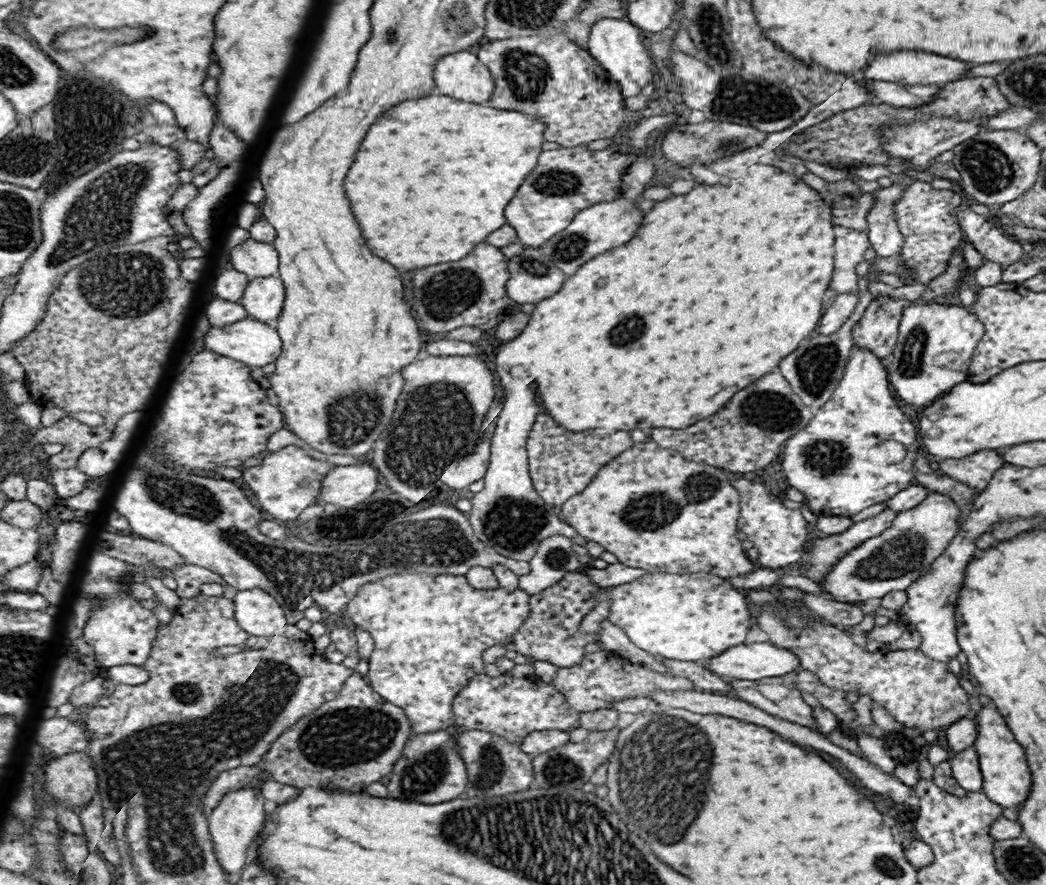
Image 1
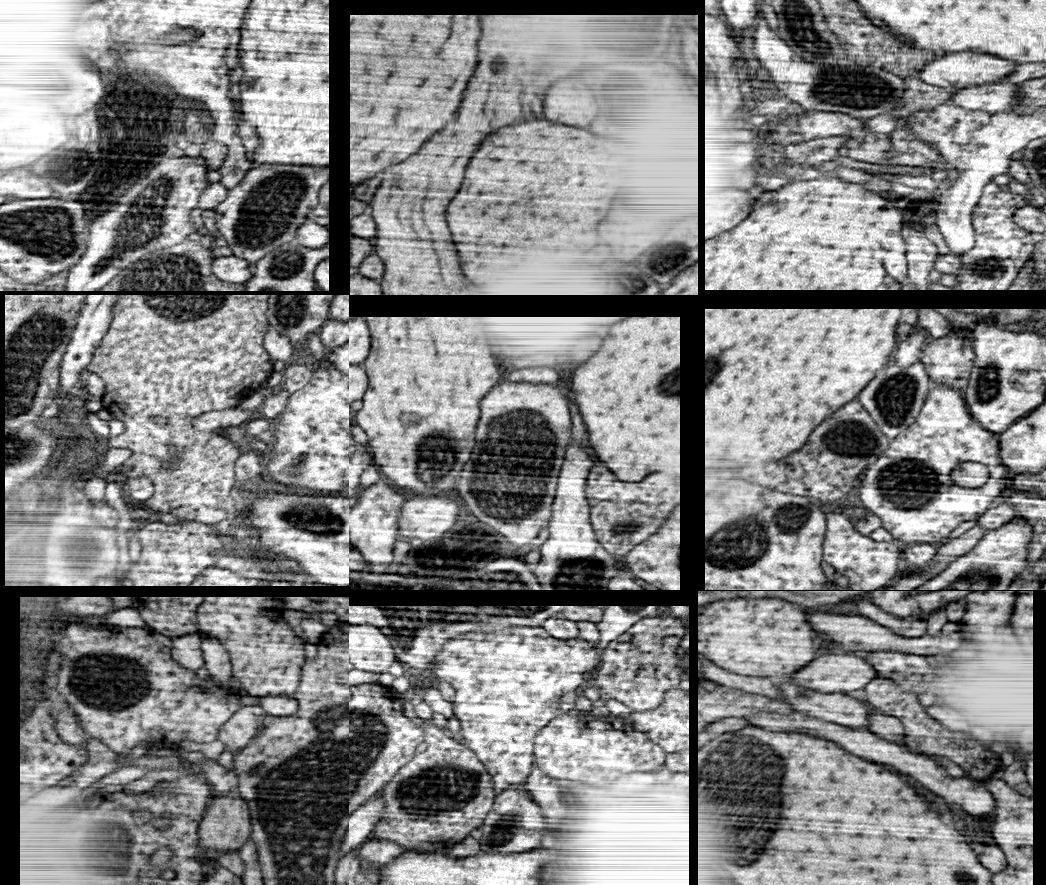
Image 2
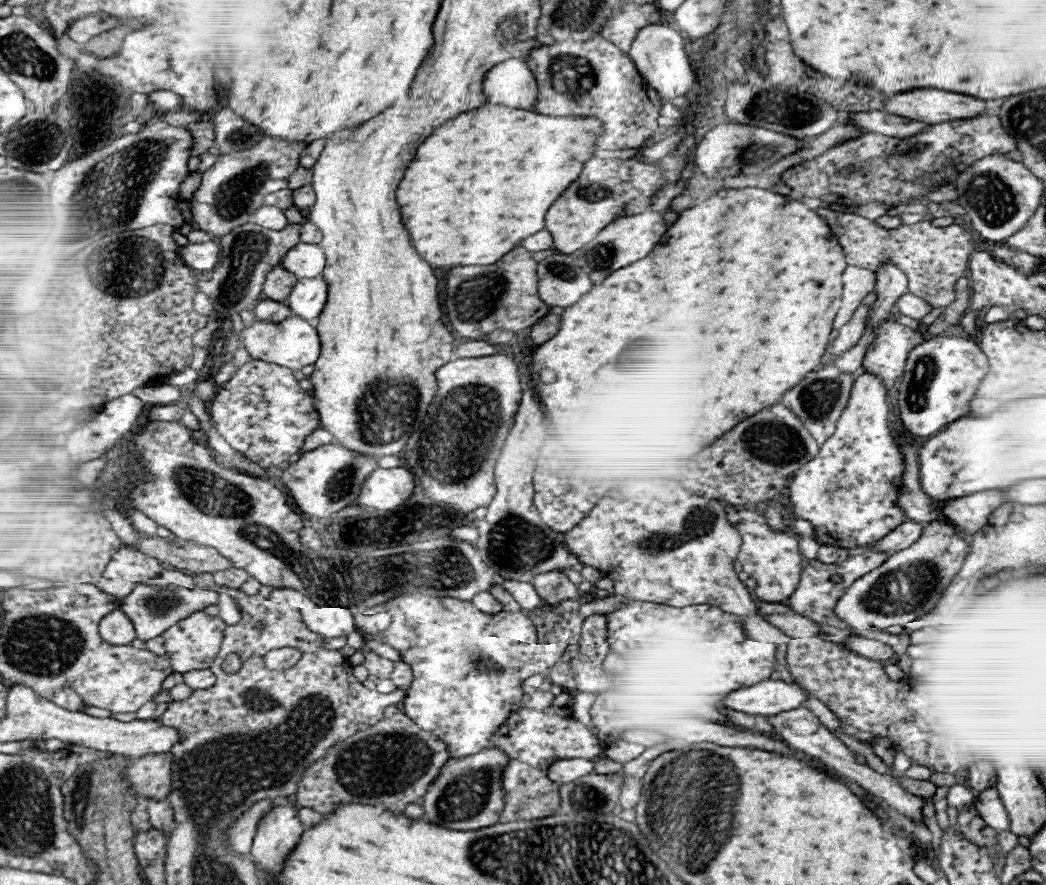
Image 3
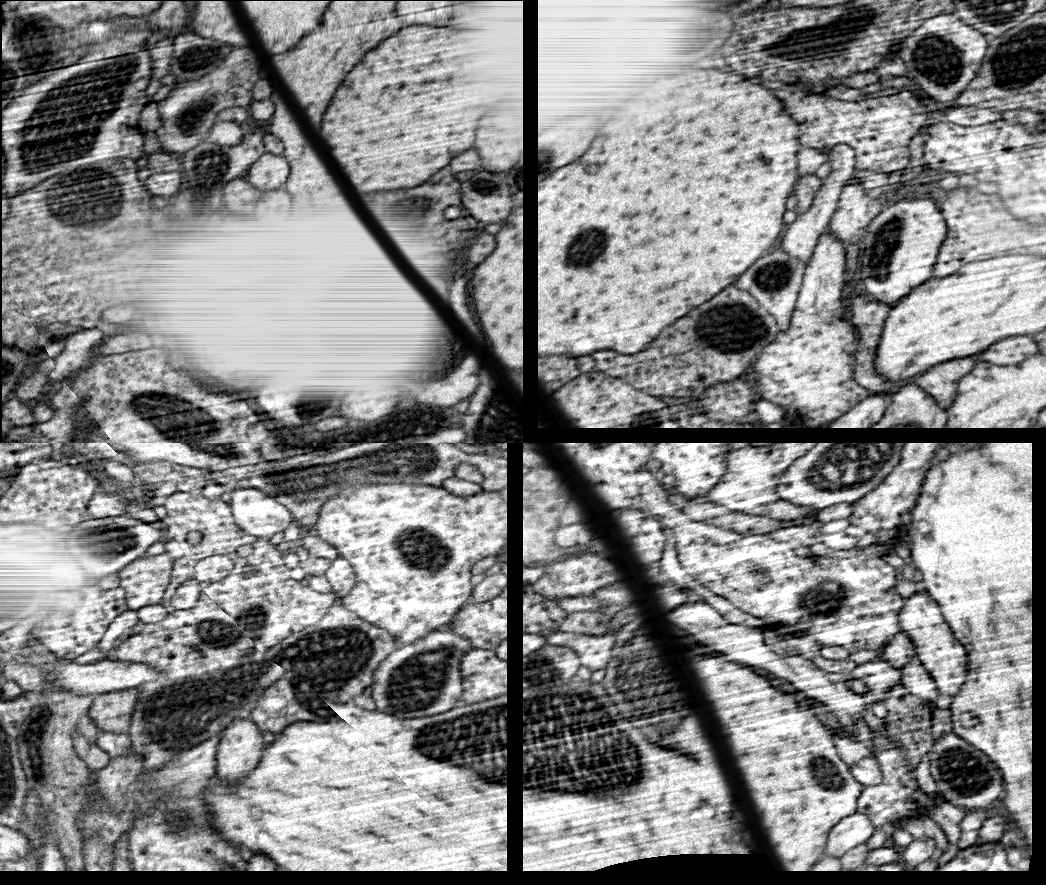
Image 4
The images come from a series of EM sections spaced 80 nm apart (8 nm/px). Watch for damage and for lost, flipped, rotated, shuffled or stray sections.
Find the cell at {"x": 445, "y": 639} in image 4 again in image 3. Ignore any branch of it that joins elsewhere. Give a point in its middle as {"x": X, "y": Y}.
{"x": 468, "y": 793}

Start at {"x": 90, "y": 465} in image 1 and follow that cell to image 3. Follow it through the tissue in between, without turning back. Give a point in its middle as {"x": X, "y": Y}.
{"x": 91, "y": 440}

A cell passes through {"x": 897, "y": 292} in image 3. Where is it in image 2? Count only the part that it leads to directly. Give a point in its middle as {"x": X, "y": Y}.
{"x": 979, "y": 144}

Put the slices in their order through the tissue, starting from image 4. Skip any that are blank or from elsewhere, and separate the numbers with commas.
4, 3, 1, 2

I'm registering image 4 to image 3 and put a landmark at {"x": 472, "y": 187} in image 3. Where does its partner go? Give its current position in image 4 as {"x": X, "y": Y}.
{"x": 395, "y": 112}

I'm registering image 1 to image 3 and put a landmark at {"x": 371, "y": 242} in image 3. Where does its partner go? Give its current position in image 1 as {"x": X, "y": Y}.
{"x": 327, "y": 237}

